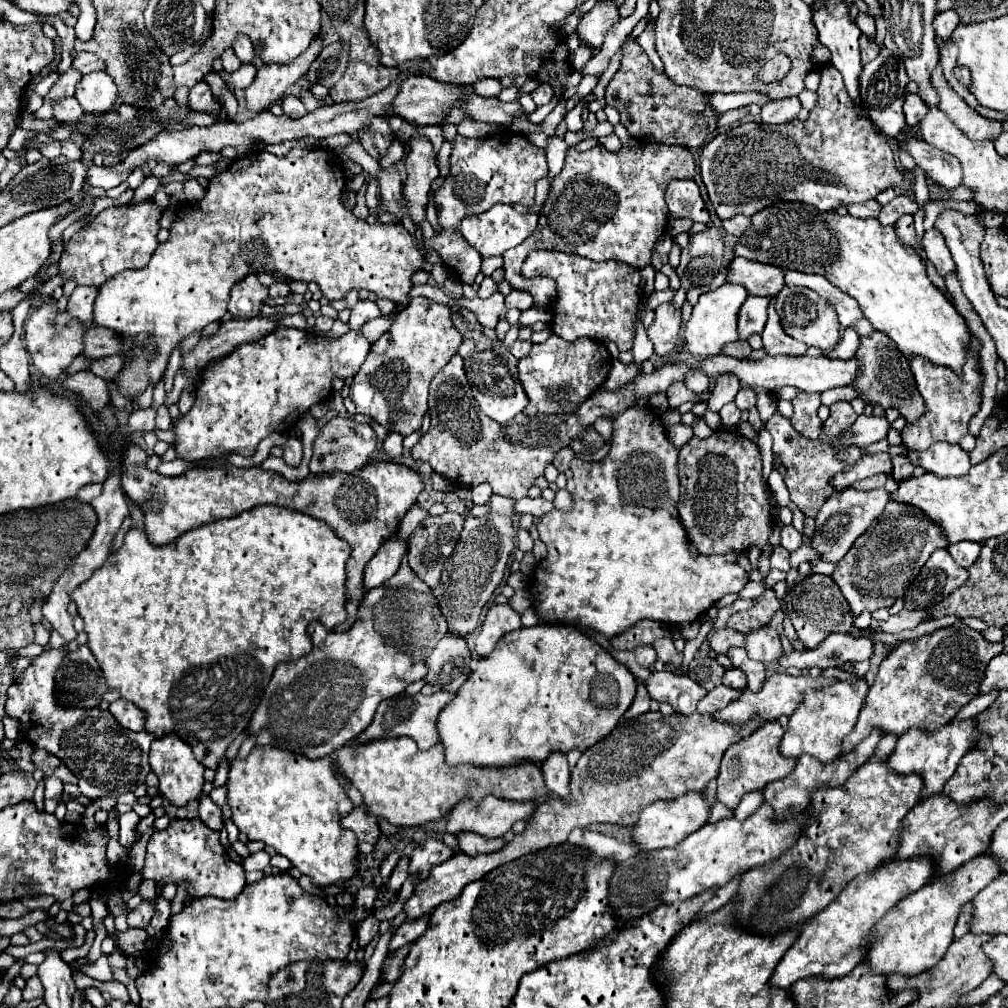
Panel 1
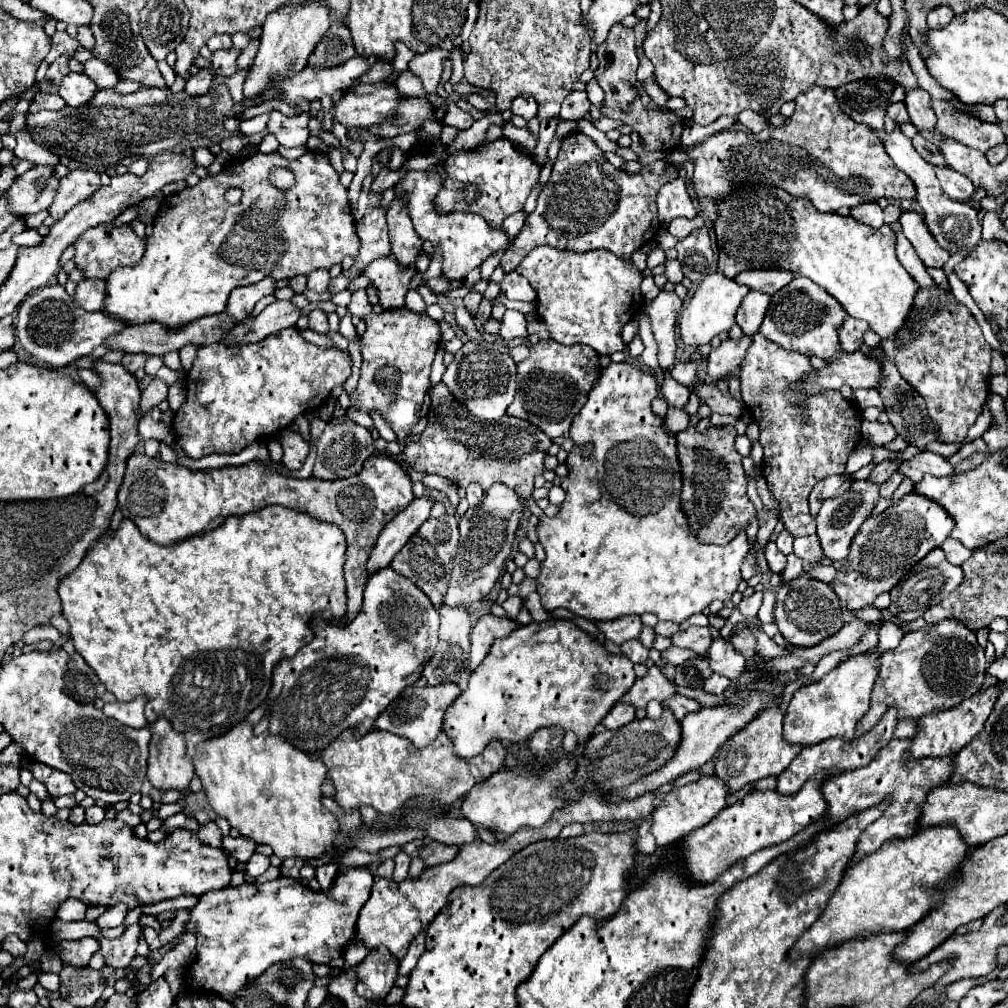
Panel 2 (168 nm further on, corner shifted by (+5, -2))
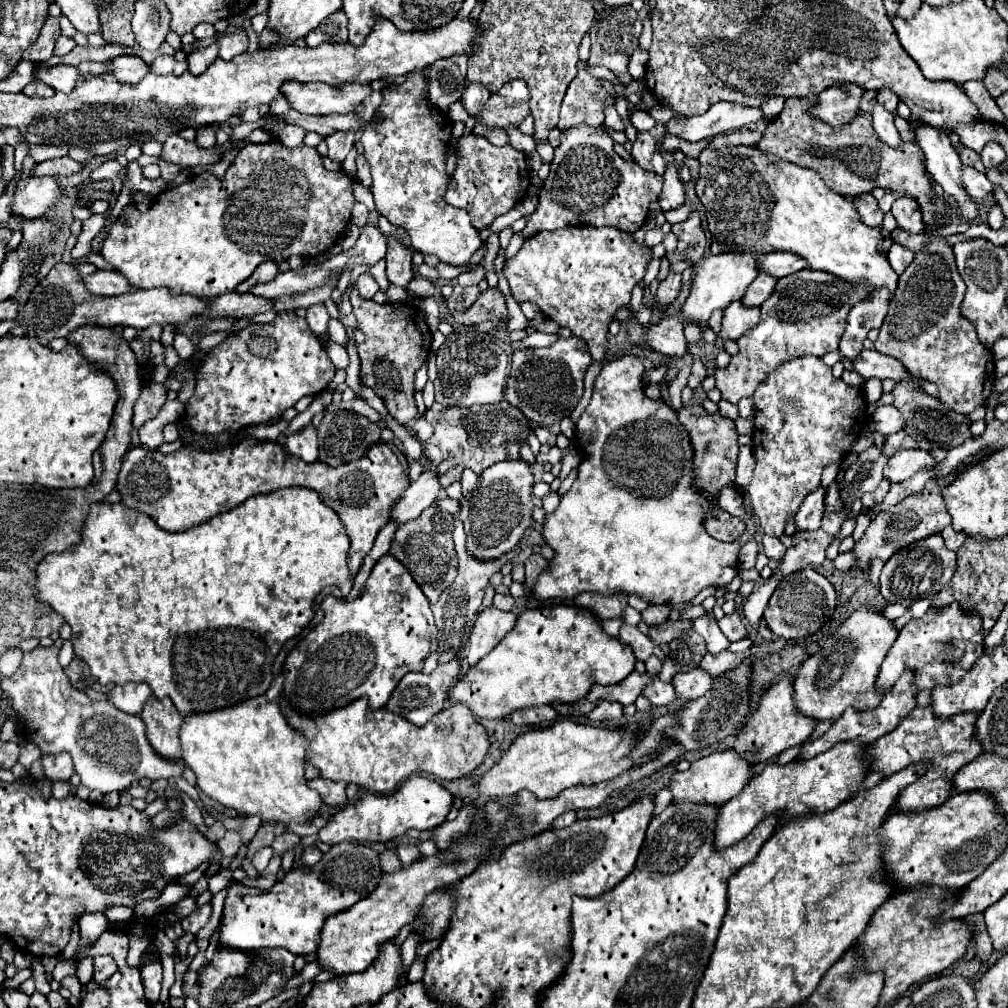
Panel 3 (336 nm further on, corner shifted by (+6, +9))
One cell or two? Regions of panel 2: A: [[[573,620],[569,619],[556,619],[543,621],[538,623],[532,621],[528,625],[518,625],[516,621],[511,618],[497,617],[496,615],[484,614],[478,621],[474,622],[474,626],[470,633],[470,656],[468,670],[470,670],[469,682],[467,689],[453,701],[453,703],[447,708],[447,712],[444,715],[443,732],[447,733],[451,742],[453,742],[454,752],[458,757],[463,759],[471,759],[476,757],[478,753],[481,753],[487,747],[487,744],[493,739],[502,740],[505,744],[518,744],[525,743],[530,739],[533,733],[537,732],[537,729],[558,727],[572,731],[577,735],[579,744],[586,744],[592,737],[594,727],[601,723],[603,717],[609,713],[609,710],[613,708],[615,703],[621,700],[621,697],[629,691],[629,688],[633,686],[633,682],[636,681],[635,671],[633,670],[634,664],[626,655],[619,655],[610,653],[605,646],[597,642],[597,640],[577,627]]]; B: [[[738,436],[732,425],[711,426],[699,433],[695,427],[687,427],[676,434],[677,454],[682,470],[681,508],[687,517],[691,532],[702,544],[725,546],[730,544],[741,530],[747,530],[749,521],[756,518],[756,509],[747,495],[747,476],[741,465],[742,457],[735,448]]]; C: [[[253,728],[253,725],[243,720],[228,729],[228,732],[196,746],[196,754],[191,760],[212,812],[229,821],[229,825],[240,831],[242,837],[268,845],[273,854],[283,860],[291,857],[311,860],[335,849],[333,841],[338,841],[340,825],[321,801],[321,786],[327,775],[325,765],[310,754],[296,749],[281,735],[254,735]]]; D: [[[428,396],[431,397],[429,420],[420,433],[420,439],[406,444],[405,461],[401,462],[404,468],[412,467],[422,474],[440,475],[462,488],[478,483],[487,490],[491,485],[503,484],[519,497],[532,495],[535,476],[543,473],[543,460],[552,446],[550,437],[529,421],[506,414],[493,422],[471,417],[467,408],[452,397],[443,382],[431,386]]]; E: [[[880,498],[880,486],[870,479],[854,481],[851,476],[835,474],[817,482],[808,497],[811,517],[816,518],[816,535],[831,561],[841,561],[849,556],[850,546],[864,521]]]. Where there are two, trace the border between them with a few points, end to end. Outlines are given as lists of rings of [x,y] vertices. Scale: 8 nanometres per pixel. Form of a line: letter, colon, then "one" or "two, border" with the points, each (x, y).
A: two, border (519, 626), (504, 636), (497, 638), (490, 646), (484, 659), (470, 672)
B: one
C: one
D: one
E: two, border (854, 481), (852, 486), (839, 496), (827, 498), (820, 505), (816, 517)

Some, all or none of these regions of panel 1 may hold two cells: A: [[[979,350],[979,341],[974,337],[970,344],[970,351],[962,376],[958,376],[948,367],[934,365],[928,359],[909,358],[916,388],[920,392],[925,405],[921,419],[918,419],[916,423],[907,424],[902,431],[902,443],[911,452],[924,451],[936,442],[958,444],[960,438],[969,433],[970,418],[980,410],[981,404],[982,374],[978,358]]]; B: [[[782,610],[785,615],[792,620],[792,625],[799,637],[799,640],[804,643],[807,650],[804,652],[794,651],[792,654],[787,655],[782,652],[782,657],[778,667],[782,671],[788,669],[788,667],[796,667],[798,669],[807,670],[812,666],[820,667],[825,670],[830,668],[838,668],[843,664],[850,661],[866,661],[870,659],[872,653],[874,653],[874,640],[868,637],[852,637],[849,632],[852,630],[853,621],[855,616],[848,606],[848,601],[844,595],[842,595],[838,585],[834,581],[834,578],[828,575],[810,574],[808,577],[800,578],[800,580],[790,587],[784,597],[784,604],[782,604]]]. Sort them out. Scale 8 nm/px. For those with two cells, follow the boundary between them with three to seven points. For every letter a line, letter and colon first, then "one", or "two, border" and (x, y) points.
A: one
B: two, border (848, 634), (831, 633), (820, 644), (807, 649)

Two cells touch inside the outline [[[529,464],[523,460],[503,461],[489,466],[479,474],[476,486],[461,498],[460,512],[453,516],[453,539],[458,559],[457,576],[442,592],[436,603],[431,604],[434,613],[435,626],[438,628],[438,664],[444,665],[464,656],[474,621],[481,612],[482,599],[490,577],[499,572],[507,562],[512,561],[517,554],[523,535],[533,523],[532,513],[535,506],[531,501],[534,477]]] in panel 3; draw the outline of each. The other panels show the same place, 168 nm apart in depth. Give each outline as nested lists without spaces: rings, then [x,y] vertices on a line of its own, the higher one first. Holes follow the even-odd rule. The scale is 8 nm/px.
[[[523,460],[503,461],[479,474],[476,486],[461,498],[459,517],[466,536],[466,551],[475,561],[489,562],[517,549],[533,523],[531,501],[534,477]]]
[[[456,514],[453,518],[453,539],[458,559],[457,576],[454,582],[442,592],[438,601],[431,604],[435,618],[435,626],[438,627],[438,649],[435,652],[438,652],[439,665],[447,664],[452,660],[461,659],[462,656],[464,656],[474,621],[476,621],[482,609],[481,604],[485,594],[484,589],[488,586],[490,577],[493,576],[495,572],[499,572],[504,564],[512,561],[517,554],[517,549],[513,549],[511,552],[504,554],[504,557],[498,558],[495,561],[475,561],[466,551],[467,534],[465,533],[464,525],[459,514]]]

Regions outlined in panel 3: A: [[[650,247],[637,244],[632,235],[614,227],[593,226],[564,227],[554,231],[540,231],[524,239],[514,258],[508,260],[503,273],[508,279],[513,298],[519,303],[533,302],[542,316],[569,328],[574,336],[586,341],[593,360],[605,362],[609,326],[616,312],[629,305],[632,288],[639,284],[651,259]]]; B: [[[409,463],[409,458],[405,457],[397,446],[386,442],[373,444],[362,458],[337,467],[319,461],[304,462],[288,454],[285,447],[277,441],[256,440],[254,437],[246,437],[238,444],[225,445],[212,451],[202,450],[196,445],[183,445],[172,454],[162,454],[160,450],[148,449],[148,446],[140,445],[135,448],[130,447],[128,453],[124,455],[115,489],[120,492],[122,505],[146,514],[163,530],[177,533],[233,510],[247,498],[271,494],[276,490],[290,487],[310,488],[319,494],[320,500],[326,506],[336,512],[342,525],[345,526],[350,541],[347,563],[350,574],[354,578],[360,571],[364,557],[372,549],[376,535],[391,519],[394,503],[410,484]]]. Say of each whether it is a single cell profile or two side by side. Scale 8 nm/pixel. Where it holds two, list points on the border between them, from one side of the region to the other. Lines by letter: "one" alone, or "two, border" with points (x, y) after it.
A: one
B: one

